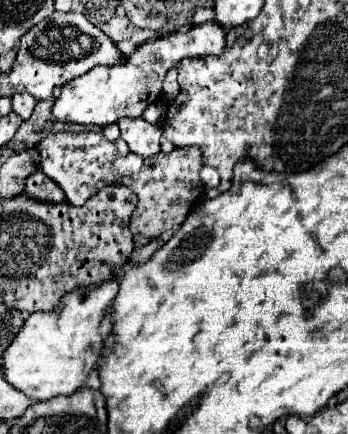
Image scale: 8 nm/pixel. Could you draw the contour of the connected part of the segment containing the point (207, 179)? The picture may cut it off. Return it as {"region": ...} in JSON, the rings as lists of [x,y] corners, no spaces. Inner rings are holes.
{"region":[[[202,167],[200,177],[202,177],[202,185],[206,185],[208,189],[216,189],[220,185],[220,175],[212,167]]]}

